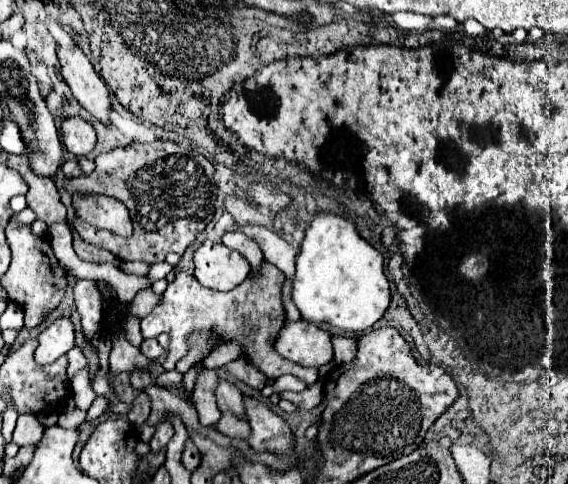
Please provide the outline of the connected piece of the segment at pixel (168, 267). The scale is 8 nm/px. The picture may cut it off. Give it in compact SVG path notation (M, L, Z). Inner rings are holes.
M169 262L153 264L153 266L151 266L151 272L149 272L149 276L147 276L147 278L155 282L155 280L159 280L159 278L165 278L173 268L175 268L175 266L173 266L173 264L169 264Z

